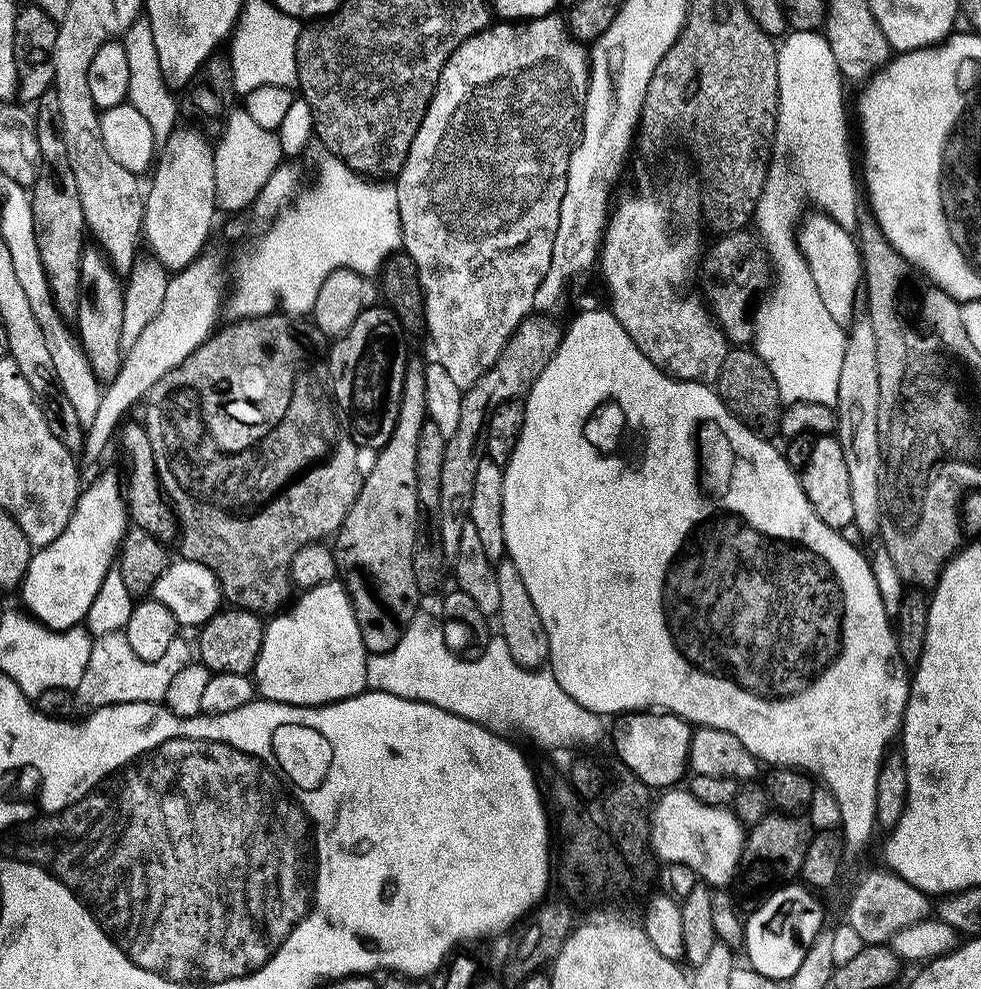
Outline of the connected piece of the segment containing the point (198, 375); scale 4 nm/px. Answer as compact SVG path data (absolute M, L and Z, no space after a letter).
M291 314L250 316L247 320L228 322L222 328L212 332L204 344L198 346L185 361L176 369L170 370L149 390L142 404L142 423L150 438L156 463L156 478L176 517L179 555L185 560L193 560L209 568L218 578L221 597L229 605L244 608L247 612L272 614L285 607L284 599L288 596L288 588L290 589L288 571L294 562L294 554L298 554L302 546L335 537L346 514L350 514L350 506L354 506L354 498L358 498L362 483L362 468L360 472L360 460L356 457L358 445L349 413L340 409L336 392L332 389L334 373L326 359L325 349L324 352L320 349L326 343L325 337L311 319Z

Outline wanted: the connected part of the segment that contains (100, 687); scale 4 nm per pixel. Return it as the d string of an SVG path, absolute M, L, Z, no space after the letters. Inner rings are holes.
M121 632L108 633L93 639L90 659L82 674L79 686L73 689L74 706L77 711L87 714L112 704L128 704L134 701L147 703L149 698L160 698L172 678L193 661L194 652L184 637L178 636L170 649L154 663L138 657L131 648L127 635Z

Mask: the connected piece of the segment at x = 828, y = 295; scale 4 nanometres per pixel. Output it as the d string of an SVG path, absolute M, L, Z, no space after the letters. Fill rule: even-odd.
M815 214L816 216L803 217L799 225L796 241L800 244L800 253L806 258L810 272L814 274L814 284L822 294L822 302L826 310L840 325L848 326L853 323L857 315L855 304L856 295L862 292L862 261L857 241L849 229L843 228L829 216Z

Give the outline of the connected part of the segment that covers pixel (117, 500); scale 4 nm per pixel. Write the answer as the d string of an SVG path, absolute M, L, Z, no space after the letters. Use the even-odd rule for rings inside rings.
M108 472L105 476L98 477L89 488L87 485L81 491L66 530L62 530L62 534L58 534L58 538L54 538L54 542L50 542L45 548L36 548L33 551L32 561L18 589L18 595L24 599L25 606L23 607L40 623L56 632L77 627L90 610L90 604L94 602L95 595L98 594L107 572L114 566L120 543L124 541L124 533L129 527L128 505L125 493L122 491L121 481L119 484L115 474Z

